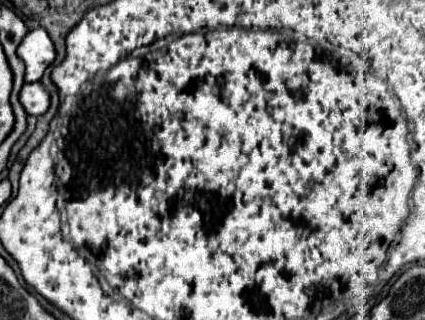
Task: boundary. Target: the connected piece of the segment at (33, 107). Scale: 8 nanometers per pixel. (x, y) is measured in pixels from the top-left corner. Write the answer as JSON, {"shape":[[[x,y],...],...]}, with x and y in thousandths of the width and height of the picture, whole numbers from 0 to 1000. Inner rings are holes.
{"shape":[[[54,259],[45,284],[45,316],[68,359],[101,359],[115,341],[115,291],[101,278],[96,259]]]}

